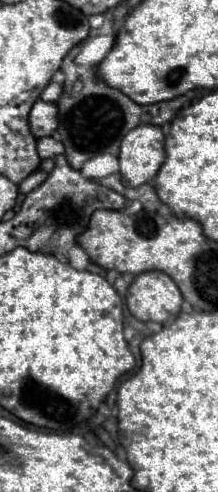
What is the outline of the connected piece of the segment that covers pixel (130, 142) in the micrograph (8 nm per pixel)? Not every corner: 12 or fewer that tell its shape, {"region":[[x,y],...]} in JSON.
{"region":[[159,126],[121,142],[125,186],[149,182],[165,162]]}

